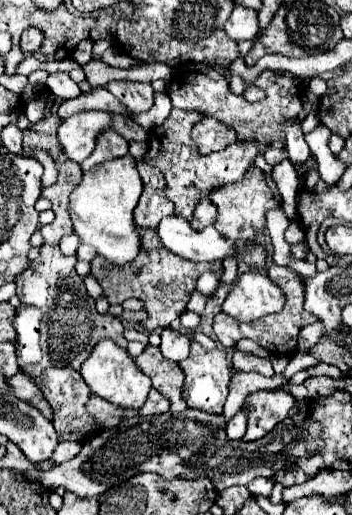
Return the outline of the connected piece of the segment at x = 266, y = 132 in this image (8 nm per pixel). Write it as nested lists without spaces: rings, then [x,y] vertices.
[[[262,71],[256,79],[256,87],[266,93],[266,99],[250,103],[244,97],[238,97],[230,93],[228,83],[224,77],[218,81],[208,79],[204,73],[178,73],[168,85],[168,95],[172,99],[172,107],[186,109],[186,111],[200,111],[208,117],[214,117],[228,127],[232,127],[238,133],[238,141],[256,141],[258,149],[262,153],[264,147],[278,147],[284,149],[284,133],[282,133],[282,123],[286,119],[294,119],[296,113],[302,109],[300,101],[300,87],[294,83],[290,73],[282,71]]]

